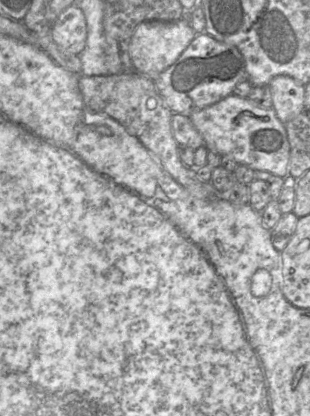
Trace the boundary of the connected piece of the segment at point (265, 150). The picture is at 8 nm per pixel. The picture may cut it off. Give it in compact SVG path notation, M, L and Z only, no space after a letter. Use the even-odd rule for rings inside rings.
M230 94L212 105L192 112L189 118L202 135L208 150L221 156L229 156L238 164L253 170L263 170L282 178L289 175L290 145L287 132L285 124L280 121L273 108L260 108L248 98Z

